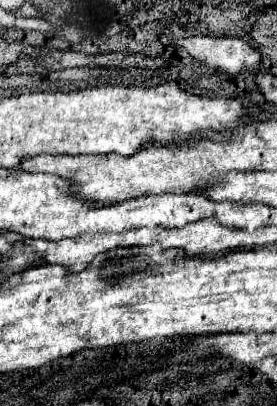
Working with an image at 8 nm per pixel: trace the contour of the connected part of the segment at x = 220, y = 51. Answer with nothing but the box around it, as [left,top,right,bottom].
[161,36,261,76]

